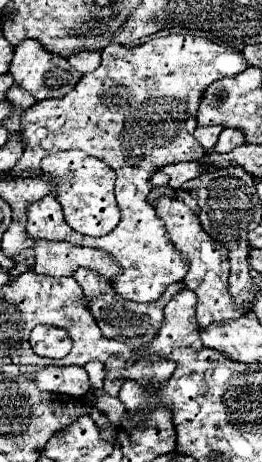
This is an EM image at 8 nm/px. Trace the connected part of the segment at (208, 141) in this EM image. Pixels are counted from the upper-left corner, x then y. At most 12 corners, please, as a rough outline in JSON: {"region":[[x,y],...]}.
{"region":[[220,125],[198,127],[196,141],[212,151],[222,127]]}

